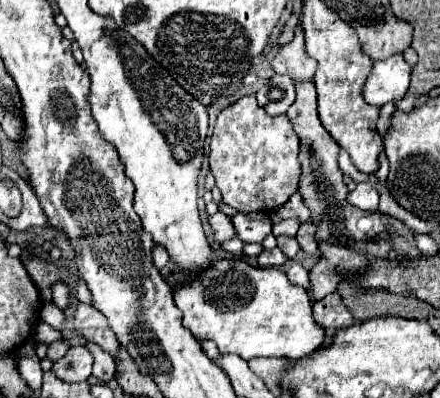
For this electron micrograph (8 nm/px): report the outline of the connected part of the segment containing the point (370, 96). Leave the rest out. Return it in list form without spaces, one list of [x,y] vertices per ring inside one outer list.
[[[393,55],[383,63],[375,63],[365,83],[363,97],[367,103],[383,107],[393,101],[401,101],[411,83],[411,65],[401,55]]]

